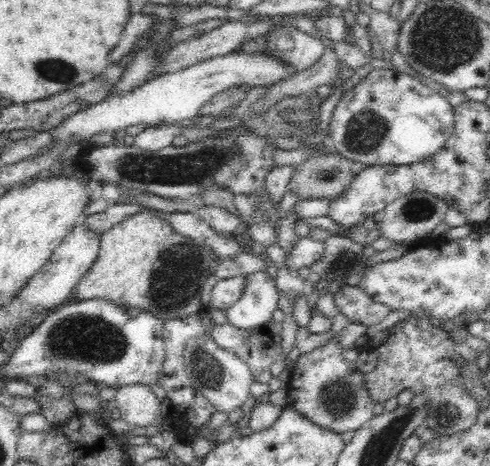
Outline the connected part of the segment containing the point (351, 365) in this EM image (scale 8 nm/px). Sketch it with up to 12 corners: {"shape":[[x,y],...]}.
{"shape":[[337,333],[291,365],[287,408],[337,434],[375,416]]}

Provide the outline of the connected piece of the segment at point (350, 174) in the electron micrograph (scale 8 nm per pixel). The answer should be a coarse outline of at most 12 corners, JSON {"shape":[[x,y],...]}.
{"shape":[[339,153],[295,168],[288,188],[304,200],[336,198],[366,165]]}

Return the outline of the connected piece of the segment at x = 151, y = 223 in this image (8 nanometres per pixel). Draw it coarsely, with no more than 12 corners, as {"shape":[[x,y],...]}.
{"shape":[[138,210],[101,234],[76,298],[163,321],[206,308],[211,247]]}

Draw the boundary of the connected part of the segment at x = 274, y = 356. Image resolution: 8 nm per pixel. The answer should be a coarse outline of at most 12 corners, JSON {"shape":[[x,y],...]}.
{"shape":[[228,322],[209,333],[246,362],[254,382],[271,381],[283,340],[267,326]]}

